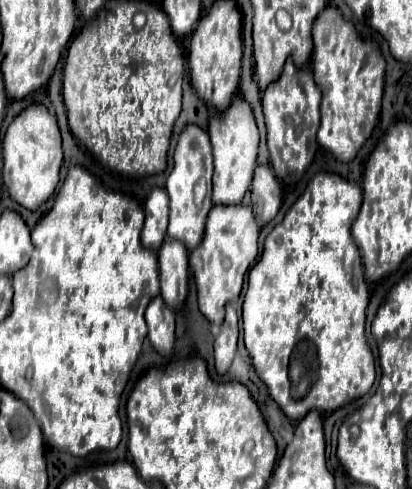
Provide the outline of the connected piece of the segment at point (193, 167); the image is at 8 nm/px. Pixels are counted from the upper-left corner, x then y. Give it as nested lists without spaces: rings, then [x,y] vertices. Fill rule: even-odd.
[[[188,125],[180,139],[178,139],[178,145],[176,145],[176,153],[174,153],[174,169],[166,181],[166,191],[168,191],[168,197],[170,197],[170,225],[168,225],[168,237],[180,241],[186,245],[188,251],[196,249],[196,243],[200,243],[200,239],[204,239],[204,223],[206,223],[206,217],[208,217],[208,211],[212,209],[212,201],[208,199],[208,193],[210,193],[210,179],[212,179],[212,143],[208,139],[208,131],[198,127],[198,125]],[[204,179],[208,183],[208,193],[204,197],[204,201],[198,205],[196,203],[196,197],[194,197],[194,187],[196,183]]]

